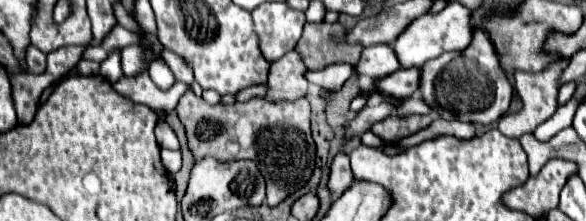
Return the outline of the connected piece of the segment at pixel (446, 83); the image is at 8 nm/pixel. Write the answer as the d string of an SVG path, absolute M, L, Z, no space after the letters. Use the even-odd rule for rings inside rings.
M472 30L472 42L462 52L448 52L436 60L426 62L420 68L420 94L424 102L444 120L460 120L478 126L490 126L510 106L512 86L508 76L500 70L498 56L488 36L480 30Z

